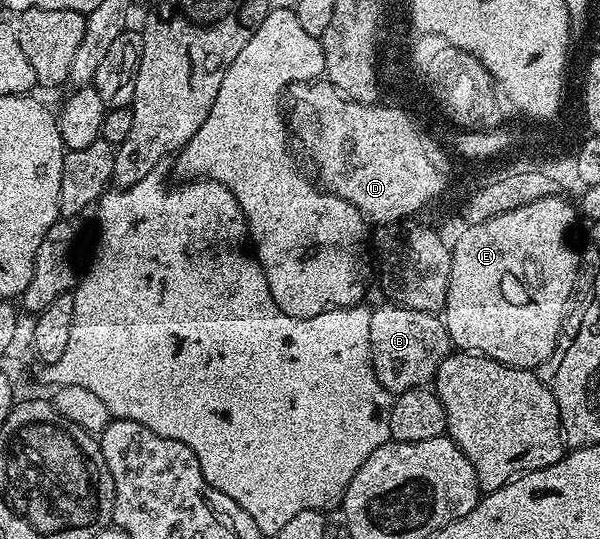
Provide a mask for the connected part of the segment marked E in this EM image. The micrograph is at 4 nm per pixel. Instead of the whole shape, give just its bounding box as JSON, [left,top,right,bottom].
[441,196,581,370]

